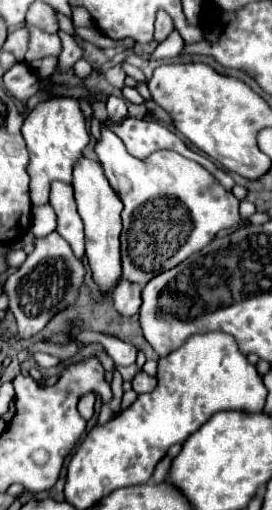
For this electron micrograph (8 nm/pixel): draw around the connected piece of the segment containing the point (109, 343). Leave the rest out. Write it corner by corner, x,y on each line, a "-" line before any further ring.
85,330
77,334
73,340
82,344
100,344
106,350
106,354
114,360
116,366
130,366
136,362
136,348
116,336

